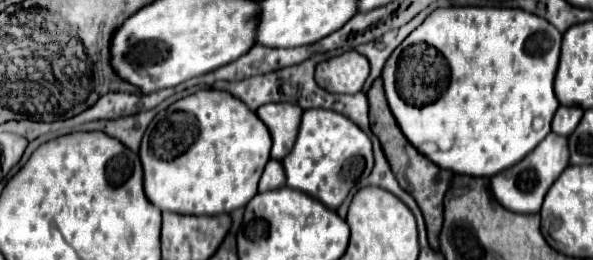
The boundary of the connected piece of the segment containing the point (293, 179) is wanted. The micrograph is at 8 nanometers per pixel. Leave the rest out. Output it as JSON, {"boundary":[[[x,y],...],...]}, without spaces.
{"boundary":[[[307,109],[291,153],[281,161],[287,185],[313,195],[329,209],[337,209],[359,179],[369,177],[373,169],[371,139],[345,115],[329,109]]]}

